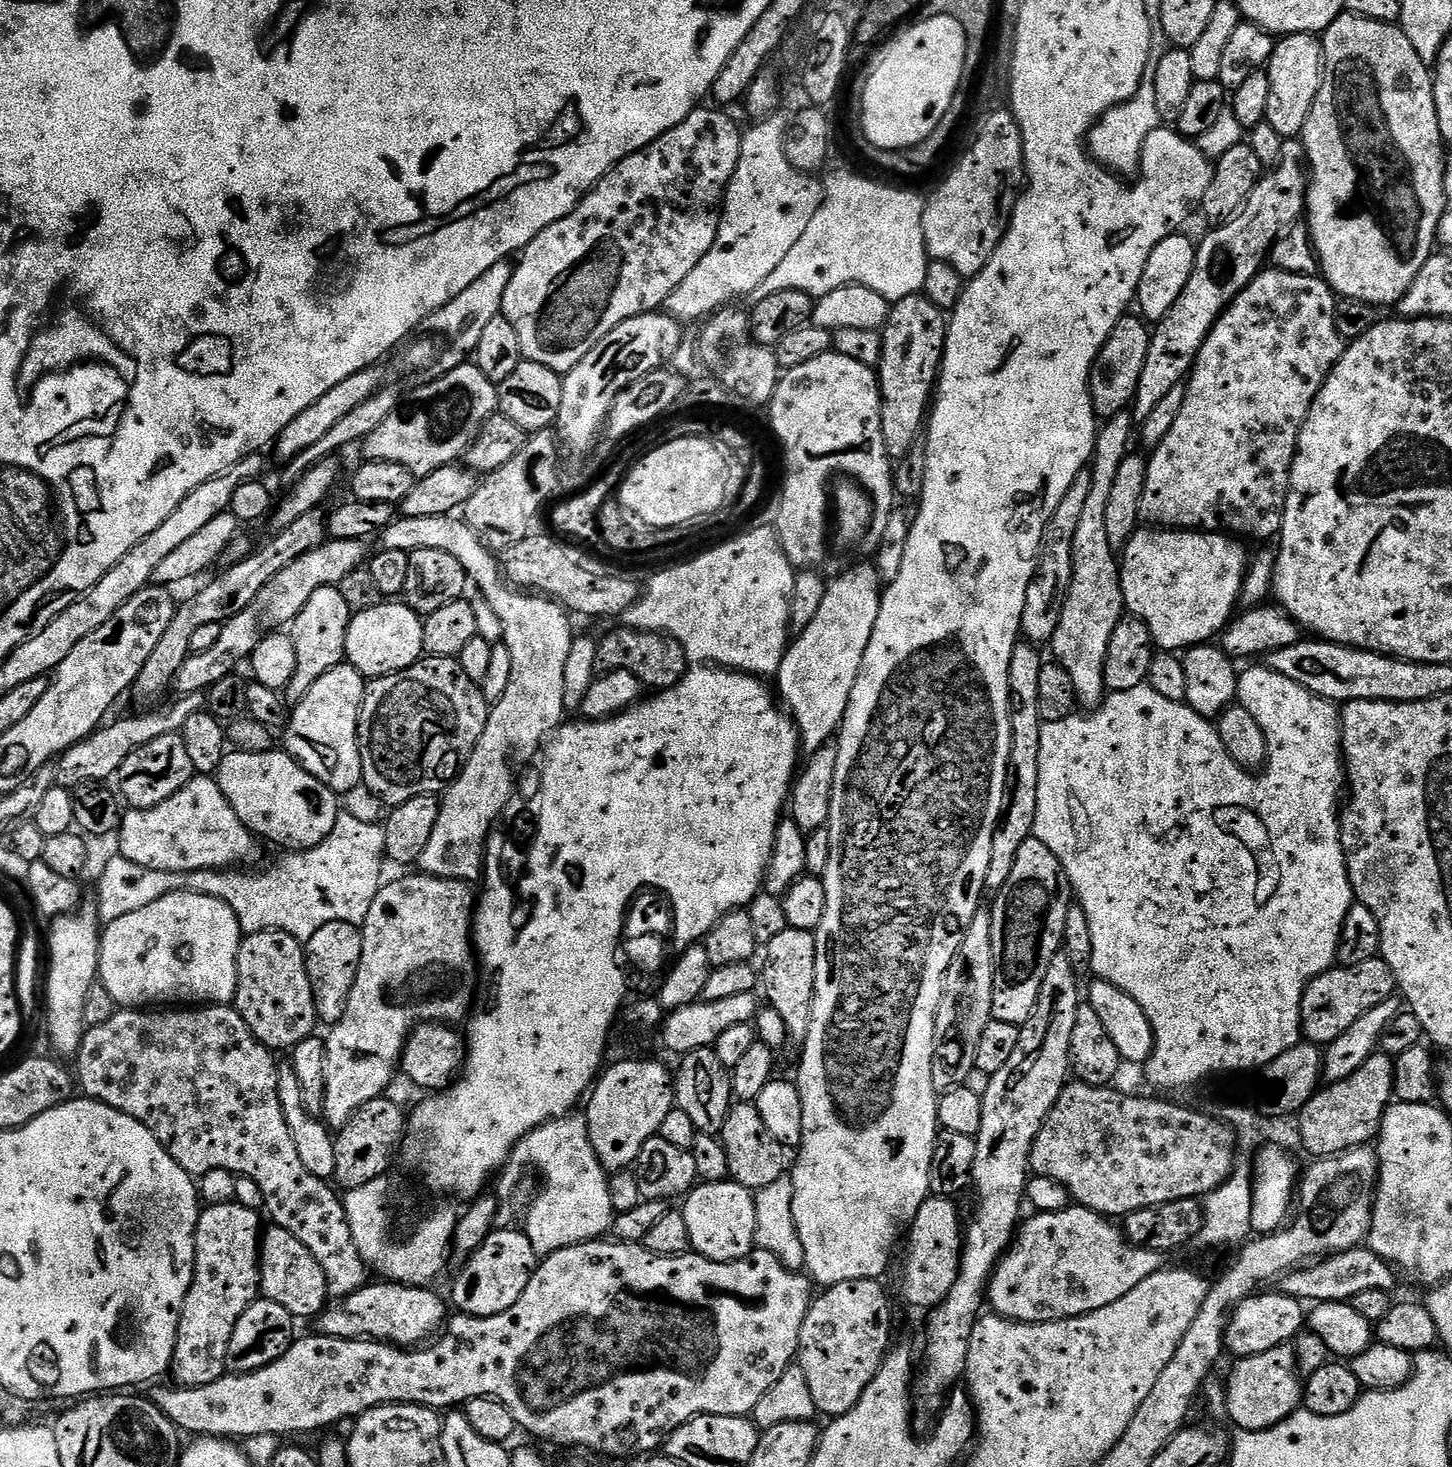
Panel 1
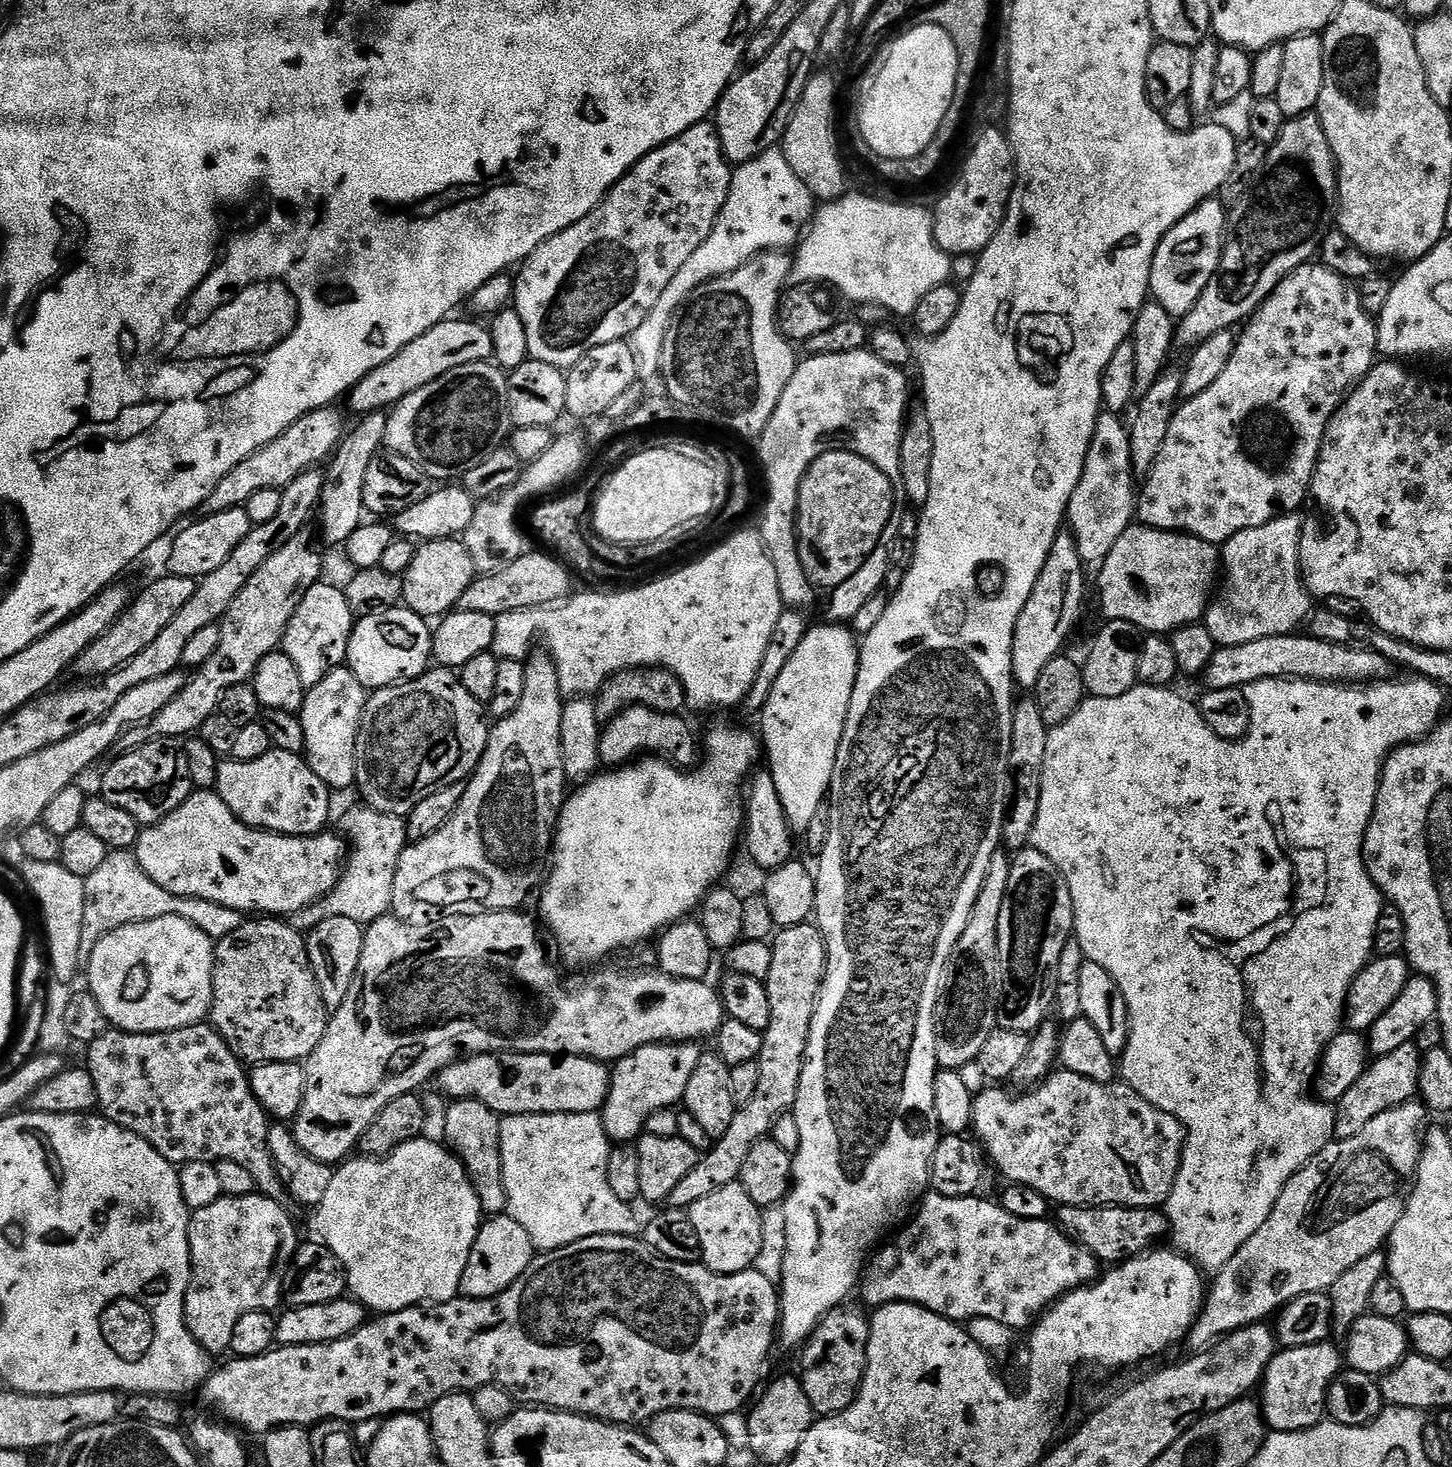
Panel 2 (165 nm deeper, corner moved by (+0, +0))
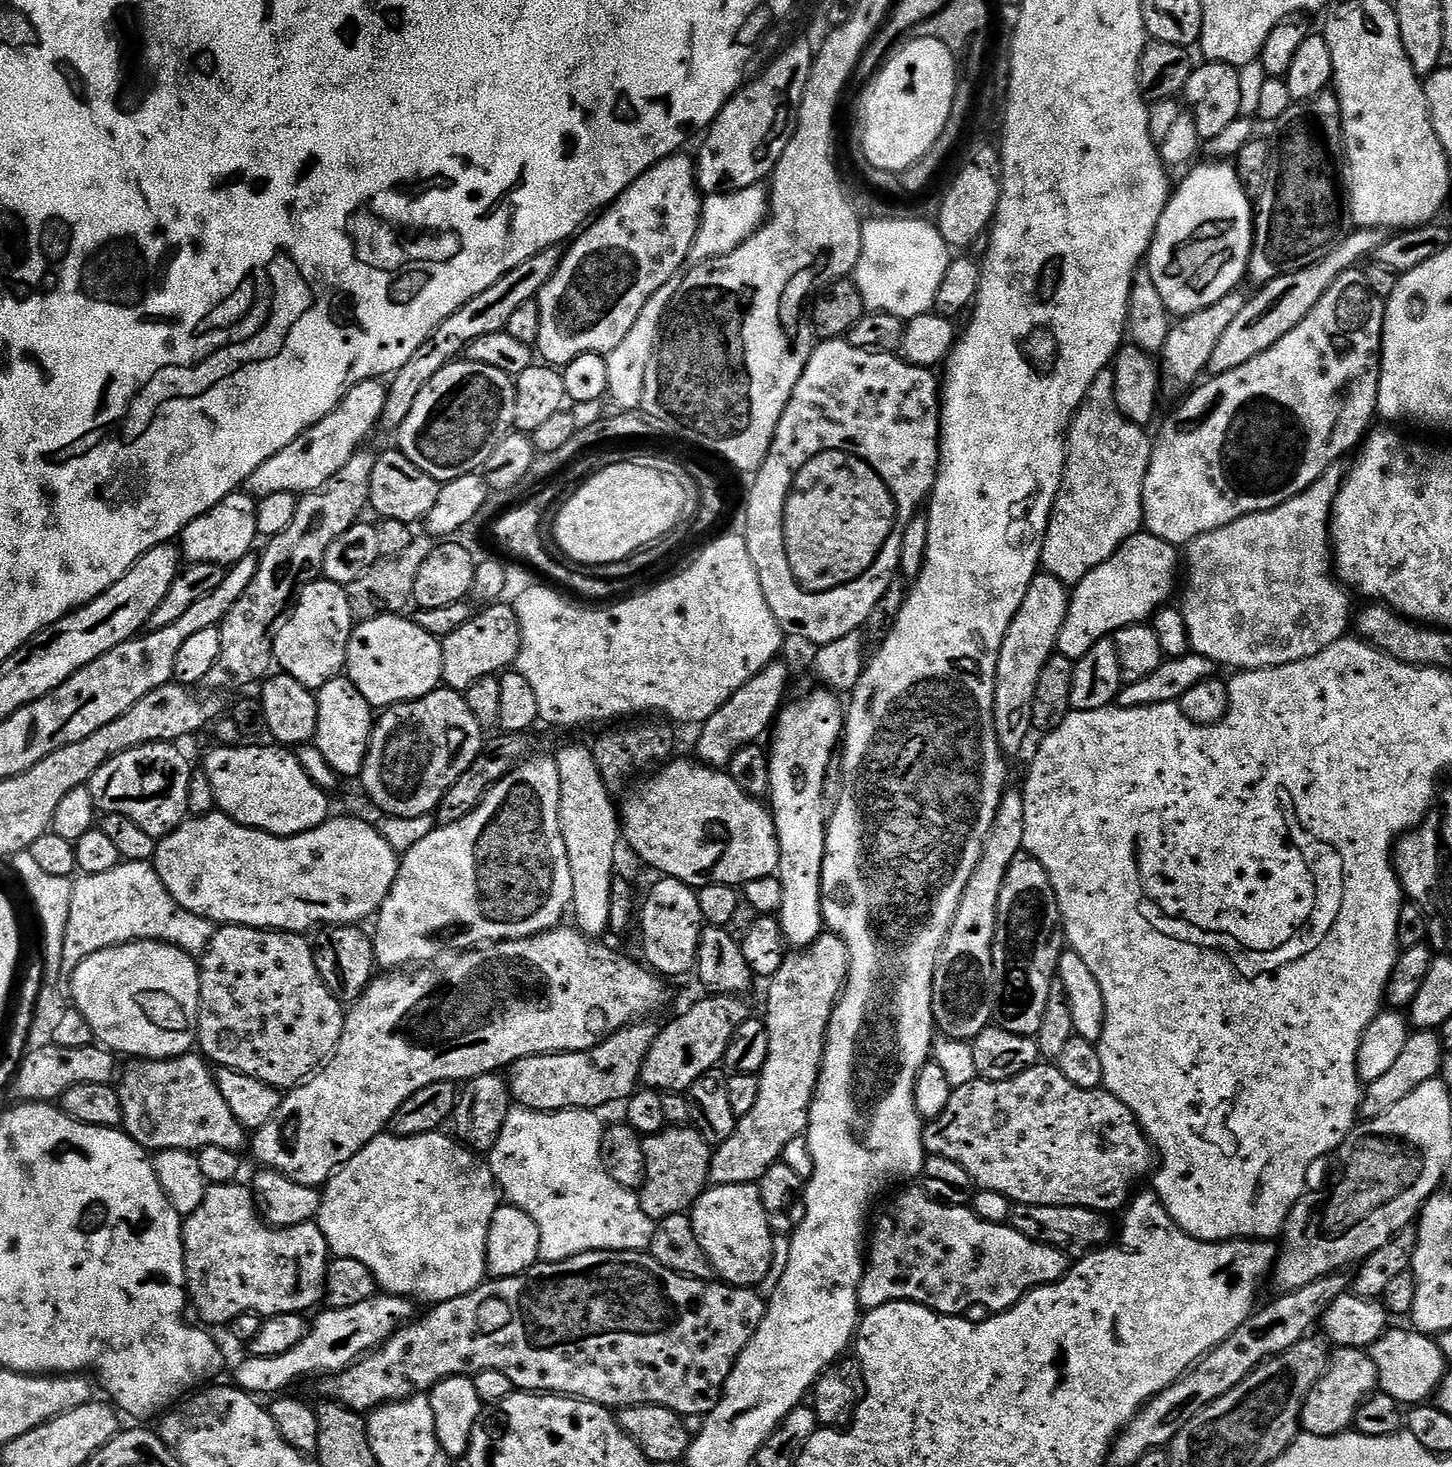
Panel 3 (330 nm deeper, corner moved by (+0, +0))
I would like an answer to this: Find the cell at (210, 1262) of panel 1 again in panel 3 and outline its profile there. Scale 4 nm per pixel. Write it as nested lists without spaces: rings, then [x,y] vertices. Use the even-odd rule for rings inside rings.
[[[233,1182],[231,1184],[213,1184],[208,1189],[206,1198],[202,1198],[202,1206],[198,1206],[198,1210],[194,1210],[194,1214],[190,1214],[183,1221],[184,1226],[184,1269],[188,1275],[187,1289],[188,1298],[191,1307],[196,1307],[196,1312],[205,1320],[203,1323],[208,1324],[224,1324],[231,1325],[232,1321],[238,1319],[242,1314],[250,1314],[251,1312],[261,1318],[277,1316],[278,1314],[294,1314],[295,1312],[304,1314],[312,1308],[316,1303],[325,1299],[324,1283],[326,1282],[326,1274],[330,1263],[330,1253],[328,1243],[322,1234],[319,1223],[299,1224],[298,1226],[290,1226],[289,1228],[273,1228],[263,1215],[258,1211],[258,1201],[249,1185],[244,1182]]]

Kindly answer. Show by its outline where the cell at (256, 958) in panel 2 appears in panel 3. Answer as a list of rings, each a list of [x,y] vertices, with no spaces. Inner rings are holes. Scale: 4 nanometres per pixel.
[[[224,926],[214,934],[210,946],[199,957],[200,965],[200,1019],[194,1033],[201,1053],[213,1065],[220,1068],[233,1068],[235,1072],[250,1074],[250,1078],[258,1078],[281,1090],[291,1090],[304,1083],[313,1072],[319,1072],[327,1064],[330,1057],[336,1053],[338,1042],[342,1038],[345,1005],[326,986],[322,974],[316,965],[316,953],[307,935],[299,932],[278,932],[267,928],[241,928],[239,926]]]

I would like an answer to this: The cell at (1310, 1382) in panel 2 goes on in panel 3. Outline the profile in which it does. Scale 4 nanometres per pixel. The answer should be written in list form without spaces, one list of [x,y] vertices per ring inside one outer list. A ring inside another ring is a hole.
[[[1336,1348],[1331,1353],[1328,1369],[1310,1390],[1300,1415],[1301,1429],[1309,1436],[1339,1436],[1355,1425],[1358,1410],[1377,1391],[1380,1379],[1371,1351],[1362,1348]]]

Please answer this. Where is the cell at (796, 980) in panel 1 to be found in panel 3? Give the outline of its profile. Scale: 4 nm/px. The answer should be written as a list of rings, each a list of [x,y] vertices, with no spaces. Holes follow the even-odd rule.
[[[825,931],[809,948],[802,948],[785,955],[778,974],[770,977],[772,984],[768,988],[768,1016],[766,1023],[770,1034],[770,1058],[760,1071],[760,1089],[758,1102],[750,1114],[739,1117],[736,1133],[713,1151],[709,1181],[713,1185],[734,1186],[735,1184],[756,1184],[770,1166],[781,1163],[786,1145],[790,1138],[803,1136],[808,1131],[808,1115],[812,1100],[816,1096],[816,1083],[820,1077],[820,1068],[824,1065],[824,1047],[828,1041],[828,1027],[836,1003],[844,994],[848,982],[850,954],[848,946],[841,936]]]

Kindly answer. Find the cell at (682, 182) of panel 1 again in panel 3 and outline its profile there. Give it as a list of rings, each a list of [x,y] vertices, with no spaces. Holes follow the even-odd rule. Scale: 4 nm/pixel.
[[[684,155],[667,156],[664,160],[657,162],[653,168],[643,172],[613,204],[603,209],[571,241],[570,247],[572,249],[569,252],[565,251],[561,255],[560,265],[556,267],[556,273],[552,275],[550,282],[546,282],[546,286],[540,291],[538,297],[540,309],[542,310],[542,327],[538,333],[535,347],[538,349],[539,359],[545,365],[563,366],[569,364],[571,360],[578,358],[582,354],[594,354],[595,352],[607,354],[612,352],[614,346],[618,346],[618,342],[622,342],[622,338],[626,338],[626,334],[630,334],[630,326],[634,326],[634,322],[638,322],[638,314],[642,314],[642,306],[646,306],[646,302],[650,302],[650,298],[654,298],[654,293],[657,290],[662,290],[662,286],[666,286],[666,282],[677,279],[681,275],[682,269],[689,263],[688,255],[694,246],[696,235],[700,232],[700,217],[704,214],[704,206],[702,203],[702,193],[696,182],[696,166],[693,157],[691,155],[689,157]]]

